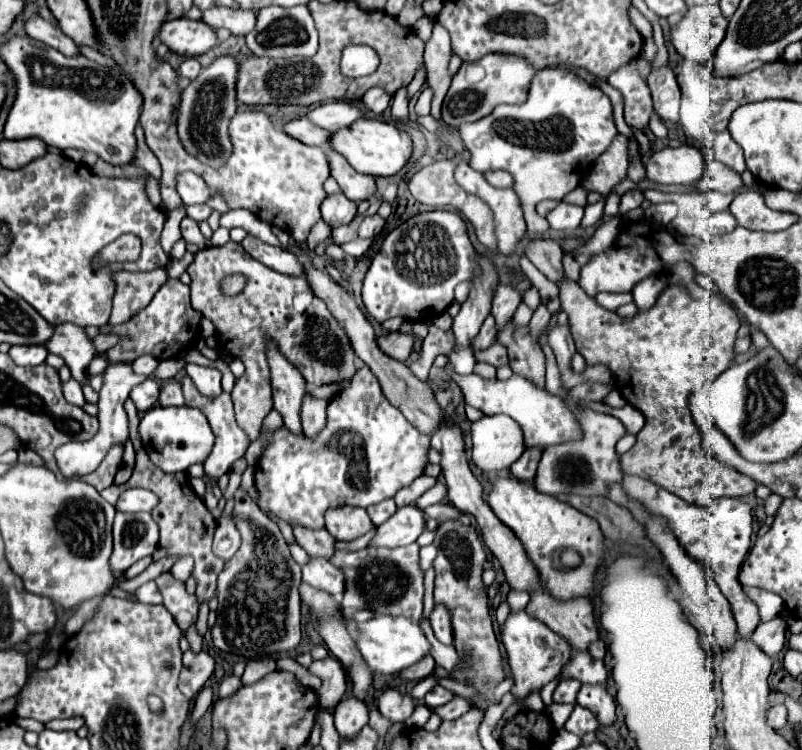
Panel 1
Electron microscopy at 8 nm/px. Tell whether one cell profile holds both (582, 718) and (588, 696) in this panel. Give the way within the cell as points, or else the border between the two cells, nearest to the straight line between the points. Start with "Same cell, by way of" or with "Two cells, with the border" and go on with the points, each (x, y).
Two cells, with the border (576, 704), (588, 708), (591, 712), (593, 712), (601, 726)

